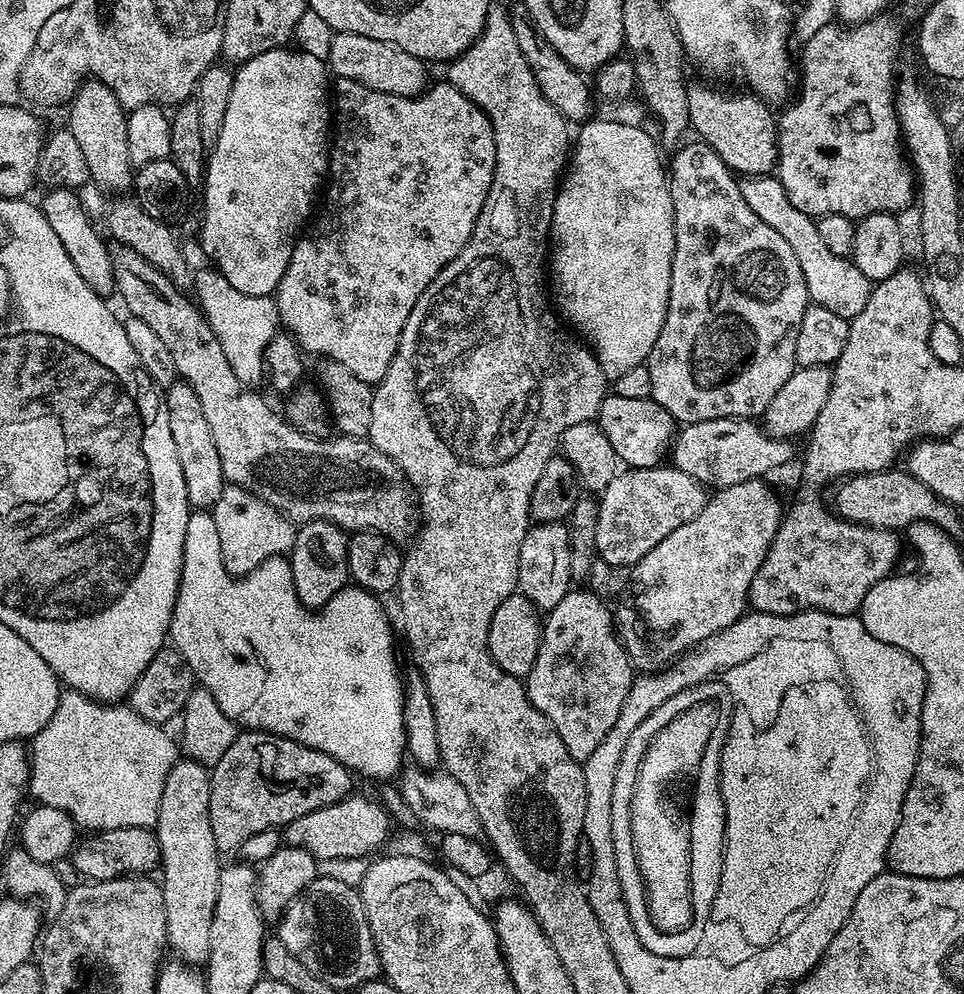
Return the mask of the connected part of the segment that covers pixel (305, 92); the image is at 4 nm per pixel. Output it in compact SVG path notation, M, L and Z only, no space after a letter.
M288 46L266 50L235 69L234 90L230 90L230 103L226 105L226 119L222 121L222 134L218 134L218 142L210 149L210 155L206 160L206 171L202 185L202 193L204 192L204 225L200 228L200 244L204 247L205 254L213 260L209 261L214 265L216 271L226 278L226 282L230 282L230 286L242 290L242 294L272 296L275 293L278 282L282 282L282 274L286 274L286 266L290 266L292 248L296 245L302 229L309 223L310 217L313 215L312 203L315 200L317 203L318 193L329 175L330 80L328 84L328 76L330 77L330 72L325 61L314 58L314 54L306 54Z

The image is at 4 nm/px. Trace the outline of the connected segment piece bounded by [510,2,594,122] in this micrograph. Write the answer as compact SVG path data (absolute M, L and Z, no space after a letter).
M523 2L511 5L510 15L518 42L518 50L522 50L522 58L526 58L526 66L530 66L530 70L538 82L538 90L542 90L542 94L546 94L546 102L550 102L550 106L554 106L554 110L558 110L558 114L562 114L564 119L569 122L587 121L593 115L592 96L594 97L589 77L574 66L570 66L570 62L566 62L566 58L562 58L558 54L558 50L554 50L554 46L550 46L550 42L546 42L546 38L537 30L536 24L530 18Z

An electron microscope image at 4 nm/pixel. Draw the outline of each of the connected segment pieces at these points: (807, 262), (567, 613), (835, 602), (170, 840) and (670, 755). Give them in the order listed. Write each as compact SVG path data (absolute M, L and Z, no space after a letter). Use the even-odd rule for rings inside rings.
M775 174L763 176L746 176L739 181L742 198L746 198L746 206L766 222L766 226L778 230L782 238L786 238L790 250L794 250L794 258L798 258L798 266L802 266L802 278L806 278L806 290L811 303L826 306L826 310L834 310L842 319L851 321L858 314L862 314L862 306L866 306L868 296L872 293L873 285L854 266L847 256L834 254L828 249L826 242L818 235L816 220L802 214L798 206L786 198L786 190L782 186L780 177Z
M568 591L558 606L547 609L542 620L538 658L534 658L526 687L530 702L552 723L558 738L566 742L566 750L570 750L575 760L583 762L594 754L602 738L610 734L610 726L614 726L622 711L622 702L626 702L626 694L632 690L634 669L616 634L613 609L592 591L576 591Z
M804 496L801 500L796 500L792 504L792 509L783 513L780 528L776 532L774 542L770 546L770 550L766 554L766 558L762 562L762 566L758 566L758 574L754 574L754 582L750 586L750 594L748 595L748 603L755 611L765 612L766 614L778 614L779 616L793 616L799 612L809 612L810 610L818 610L820 612L829 612L830 614L838 614L839 616L854 616L859 613L862 606L862 598L866 598L870 594L870 590L876 587L878 582L882 582L887 576L893 575L896 563L900 560L900 540L895 531L890 528L867 528L864 524L851 524L849 520L844 520L836 515L831 507L828 508L816 496Z
M189 758L177 759L176 765L166 774L166 786L162 786L162 802L156 819L156 841L160 847L159 871L164 871L162 887L166 906L167 947L189 966L207 965L210 954L210 922L214 918L214 902L218 902L218 874L222 867L222 853L214 842L214 830L210 826L210 772L207 767Z
M716 692L714 696L708 696L708 698L698 698L691 702L691 705L678 710L664 726L660 726L648 740L638 764L636 764L636 774L634 774L634 782L632 782L632 788L630 788L630 798L620 802L620 790L614 792L614 798L612 799L612 829L614 830L614 858L618 861L618 882L622 882L622 894L626 898L626 910L630 910L630 922L634 922L634 930L638 934L638 938L642 942L642 946L646 946L646 950L651 952L656 949L656 922L666 928L666 930L676 930L680 926L684 926L688 922L688 896L686 896L686 860L694 860L692 852L694 852L694 832L692 832L692 824L694 824L694 804L698 802L692 802L692 798L698 794L698 782L700 782L700 770L704 766L704 760L708 758L708 754L717 754L716 746L723 746L724 740L718 738L718 732L722 732L718 720L722 716L722 706L720 704L720 692ZM632 848L636 851L636 868L640 871L641 880L632 880Z

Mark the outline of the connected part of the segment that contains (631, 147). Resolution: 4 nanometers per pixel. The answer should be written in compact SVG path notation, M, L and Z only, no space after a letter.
M589 119L579 125L580 133L577 136L575 133L574 147L570 152L570 163L558 185L550 233L550 296L554 301L555 311L575 329L579 339L591 348L593 354L596 355L596 360L602 366L605 377L609 381L615 382L618 374L626 374L626 370L631 370L632 367L645 363L650 350L654 350L654 342L658 342L658 334L662 330L662 322L666 318L668 299L670 298L670 274L674 258L674 210L670 202L666 164L665 161L664 164L660 161L661 149L654 139L653 133L651 136L650 133L643 132L638 125L623 124L620 120L596 119Z

